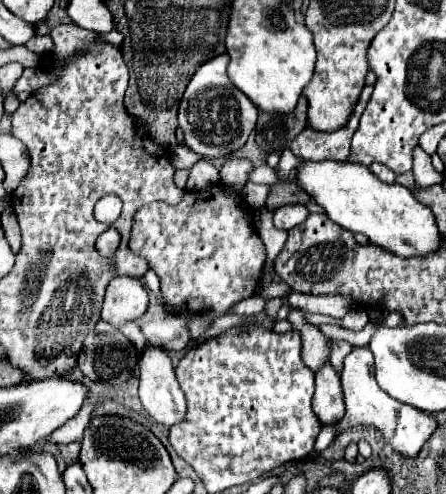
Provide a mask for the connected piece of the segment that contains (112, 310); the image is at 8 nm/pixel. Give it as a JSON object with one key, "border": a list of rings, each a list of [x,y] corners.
{"border":[[[117,276],[107,286],[101,318],[113,326],[137,320],[145,314],[149,304],[149,294],[141,280],[129,276]]]}

